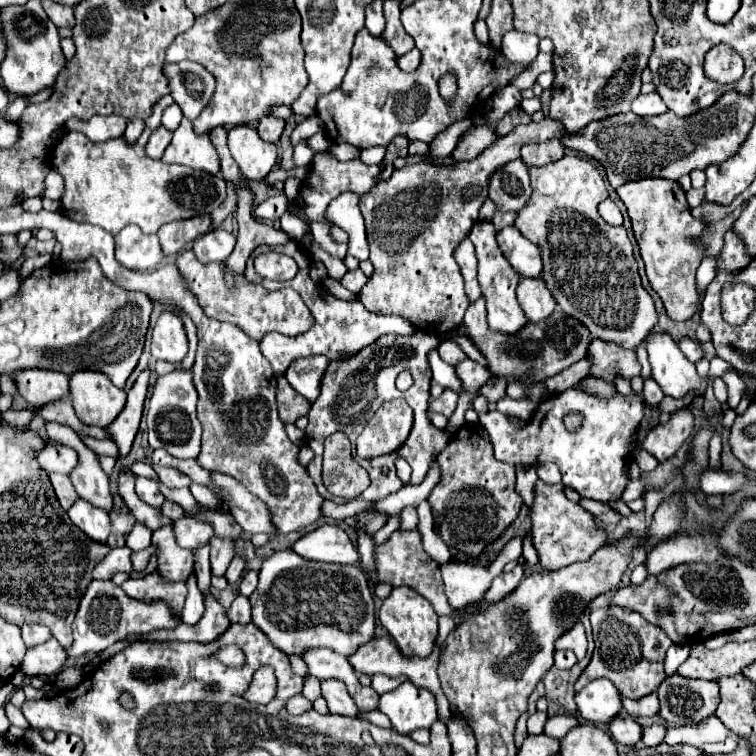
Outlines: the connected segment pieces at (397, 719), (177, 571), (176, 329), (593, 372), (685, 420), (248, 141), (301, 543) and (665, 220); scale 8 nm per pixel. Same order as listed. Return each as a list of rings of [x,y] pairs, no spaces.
[[[410,680],[402,682],[396,690],[382,694],[378,710],[390,718],[394,730],[400,734],[430,728],[438,720],[434,696],[428,690],[414,686]]]
[[[160,526],[152,534],[152,544],[158,546],[158,570],[166,580],[186,580],[188,570],[194,570],[192,552],[176,544],[172,526]]]
[[[164,310],[152,330],[152,358],[180,364],[188,352],[188,340],[178,314]]]
[[[592,340],[588,346],[588,358],[590,358],[590,376],[612,380],[616,374],[624,376],[626,380],[632,380],[634,376],[640,376],[640,364],[636,360],[634,350],[620,348],[614,342],[604,340]]]
[[[680,408],[670,414],[670,420],[666,424],[658,424],[644,438],[642,446],[660,462],[664,462],[678,452],[678,448],[690,438],[692,432],[694,432],[694,414],[690,408]]]
[[[234,126],[228,132],[228,148],[248,180],[262,180],[276,164],[278,148],[260,140],[252,126]]]
[[[322,524],[320,528],[304,534],[292,544],[292,550],[308,560],[334,562],[334,564],[356,564],[358,552],[340,526]]]
[[[644,178],[616,188],[632,220],[632,230],[646,264],[646,276],[654,292],[662,298],[666,314],[672,320],[688,320],[700,304],[696,294],[696,268],[700,266],[704,248],[698,244],[706,232],[706,224],[690,214],[686,194],[678,182],[666,178]]]

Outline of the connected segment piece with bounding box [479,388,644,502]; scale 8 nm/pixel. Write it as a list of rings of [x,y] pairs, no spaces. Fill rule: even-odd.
[[[570,388],[562,394],[556,394],[556,398],[550,398],[550,402],[552,408],[540,408],[522,429],[498,410],[480,415],[480,424],[490,434],[494,456],[506,464],[524,466],[554,462],[562,472],[562,482],[566,486],[572,486],[580,496],[598,502],[618,500],[626,484],[630,482],[626,470],[632,462],[632,436],[644,416],[642,394],[616,394],[610,400],[598,400],[576,388]],[[572,410],[584,414],[584,424],[580,432],[568,432],[562,424],[562,416]]]

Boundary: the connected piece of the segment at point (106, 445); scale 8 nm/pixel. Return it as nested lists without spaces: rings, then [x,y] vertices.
[[[84,436],[82,440],[84,440],[84,444],[86,444],[90,450],[94,450],[96,454],[120,458],[120,454],[118,454],[118,450],[116,450],[116,444],[114,444],[112,440],[96,440],[96,438],[88,438],[88,436]]]

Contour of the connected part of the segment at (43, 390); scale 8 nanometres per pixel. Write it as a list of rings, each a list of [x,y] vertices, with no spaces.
[[[20,370],[14,374],[20,396],[32,406],[42,408],[70,394],[68,376],[52,370]]]

